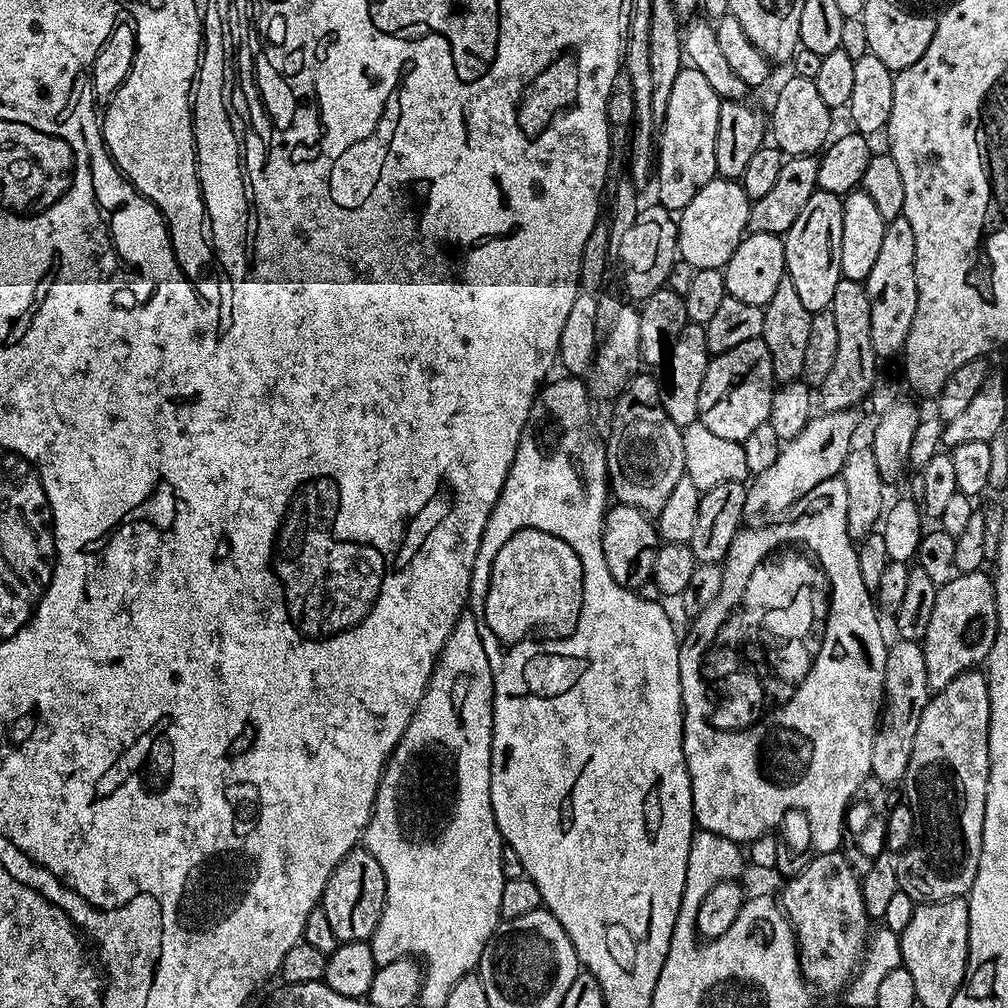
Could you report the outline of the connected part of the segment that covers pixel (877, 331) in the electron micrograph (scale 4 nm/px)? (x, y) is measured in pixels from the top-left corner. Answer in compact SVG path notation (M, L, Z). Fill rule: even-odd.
M899 216L887 221L882 234L882 247L878 250L878 262L874 262L874 270L870 270L866 281L870 298L870 342L874 342L877 357L892 356L901 351L906 342L906 334L910 334L910 326L914 322L914 310L918 306L918 286L916 285L916 251L914 250L914 229L906 217Z

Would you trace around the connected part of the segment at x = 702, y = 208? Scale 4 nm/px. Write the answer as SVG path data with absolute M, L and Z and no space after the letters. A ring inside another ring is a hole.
M713 178L678 213L677 246L679 259L692 268L723 269L730 254L740 245L748 232L750 201L744 188L735 180Z

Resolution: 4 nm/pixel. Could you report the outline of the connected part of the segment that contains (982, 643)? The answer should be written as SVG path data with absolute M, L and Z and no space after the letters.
M987 571L961 572L950 582L939 585L931 611L930 626L922 647L926 658L926 686L929 693L941 692L958 674L979 669L987 661L1000 629L996 586Z

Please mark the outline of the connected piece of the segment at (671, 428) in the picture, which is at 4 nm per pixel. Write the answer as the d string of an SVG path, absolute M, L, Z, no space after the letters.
M637 374L614 401L616 417L608 436L606 432L608 482L619 503L659 514L684 476L682 430L666 414L661 381L659 384L654 377L644 375Z

